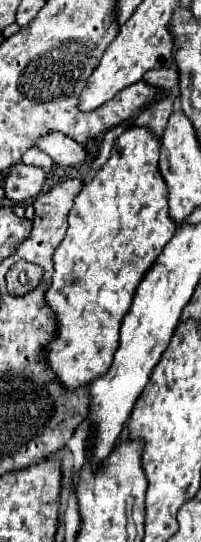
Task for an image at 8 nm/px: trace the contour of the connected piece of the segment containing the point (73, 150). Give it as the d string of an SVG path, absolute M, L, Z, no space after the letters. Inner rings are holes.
M59 133L45 135L45 139L39 139L35 145L41 151L45 151L57 165L79 167L87 159L87 149L67 135L59 135Z

